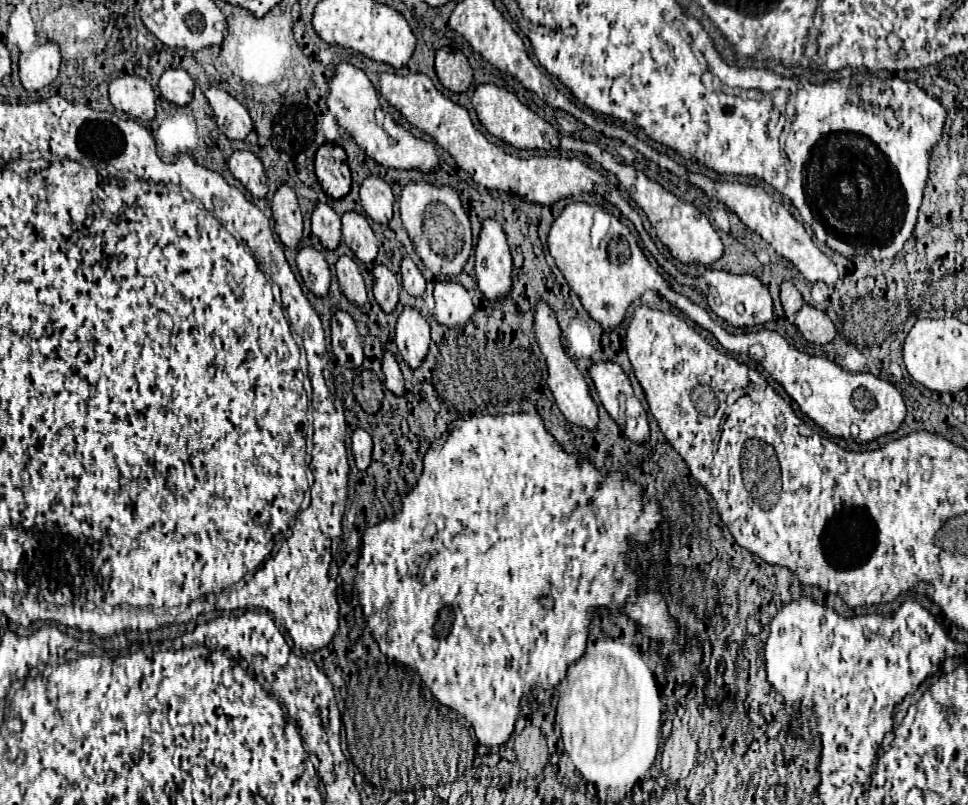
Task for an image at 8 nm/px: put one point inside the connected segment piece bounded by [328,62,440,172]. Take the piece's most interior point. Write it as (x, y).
(353, 101)

